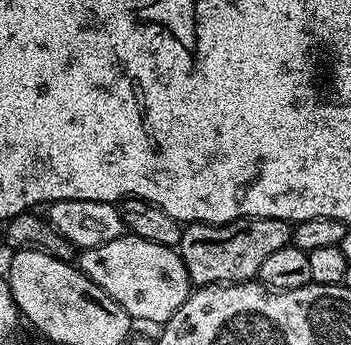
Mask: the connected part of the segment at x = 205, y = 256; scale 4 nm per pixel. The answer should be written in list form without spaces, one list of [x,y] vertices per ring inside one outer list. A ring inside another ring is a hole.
[[[240,218],[222,226],[194,222],[181,231],[179,253],[194,287],[248,282],[257,278],[259,268],[267,256],[290,245],[292,236],[293,226],[274,218]]]

